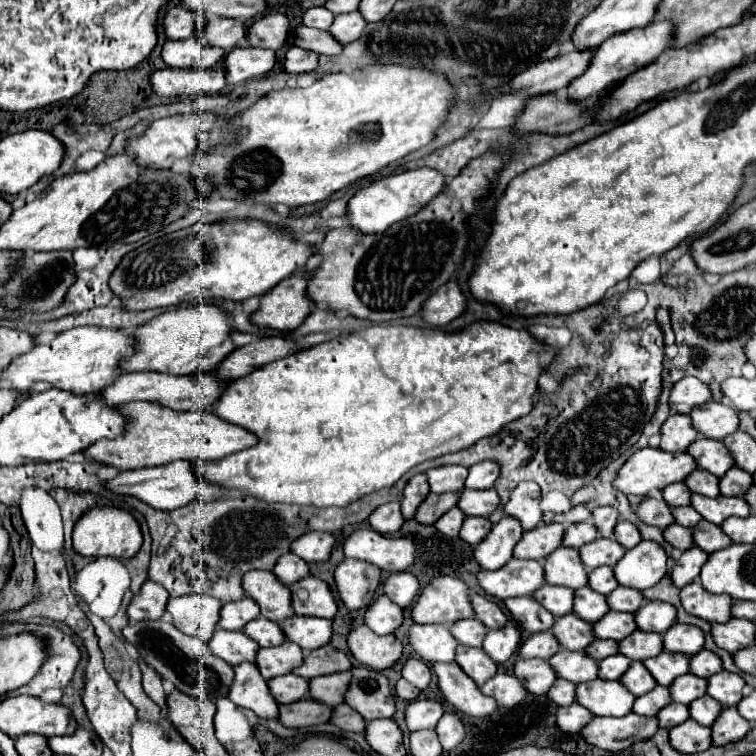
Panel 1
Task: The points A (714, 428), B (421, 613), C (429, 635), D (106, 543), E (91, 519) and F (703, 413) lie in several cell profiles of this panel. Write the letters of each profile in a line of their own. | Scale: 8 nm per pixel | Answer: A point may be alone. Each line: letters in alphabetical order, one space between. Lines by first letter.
A F
B
C
D E

